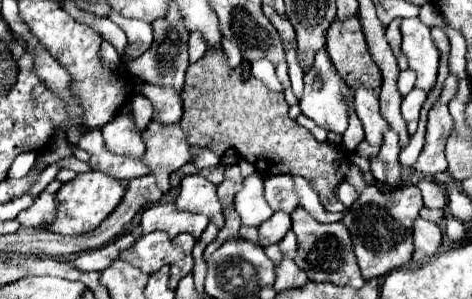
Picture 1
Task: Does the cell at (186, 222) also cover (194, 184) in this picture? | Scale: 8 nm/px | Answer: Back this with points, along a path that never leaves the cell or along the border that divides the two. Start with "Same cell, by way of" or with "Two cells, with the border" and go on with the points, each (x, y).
Two cells, with the border (174, 203), (178, 210), (190, 211), (191, 213), (200, 213), (201, 215), (206, 215), (209, 218), (210, 222)

